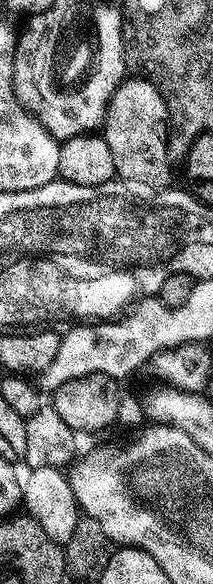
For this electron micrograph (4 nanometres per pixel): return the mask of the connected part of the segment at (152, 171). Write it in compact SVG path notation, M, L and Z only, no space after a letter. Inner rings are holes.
M126 77L115 89L105 110L103 134L115 161L116 178L145 189L170 186L169 110L155 85L140 77Z

